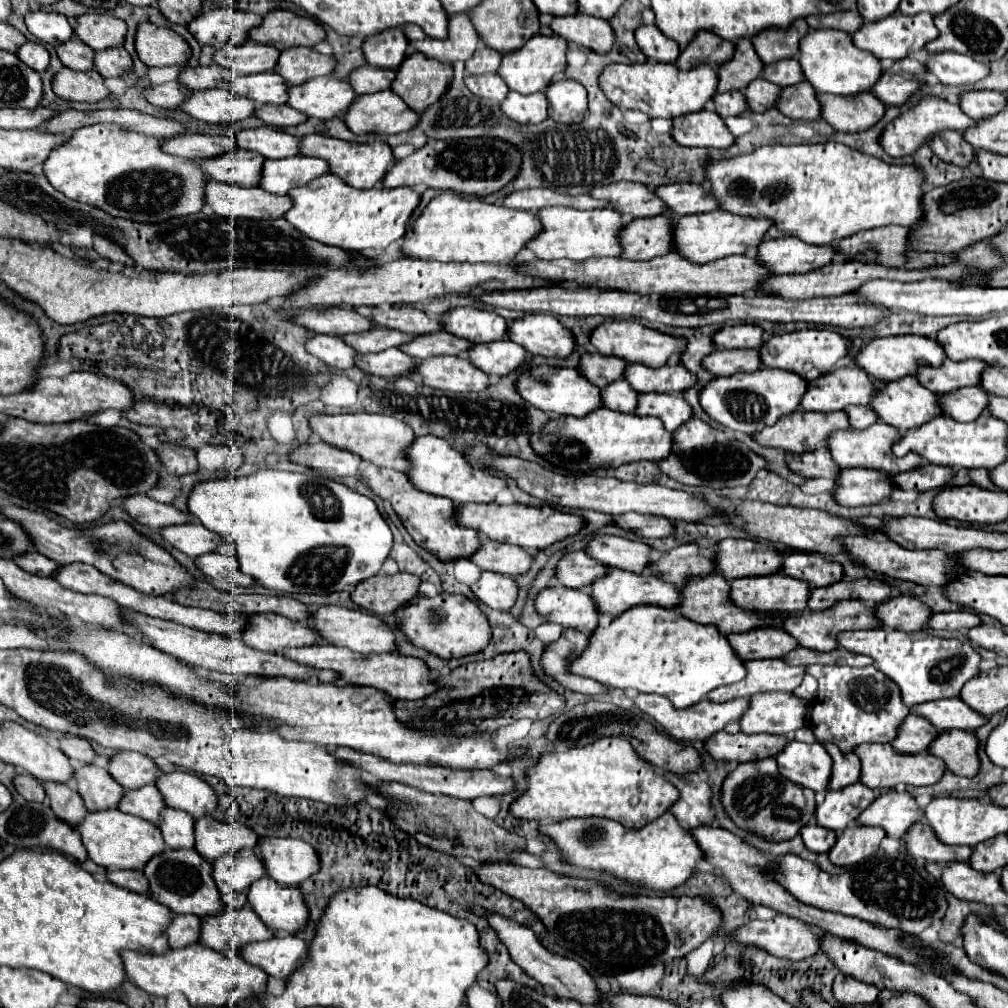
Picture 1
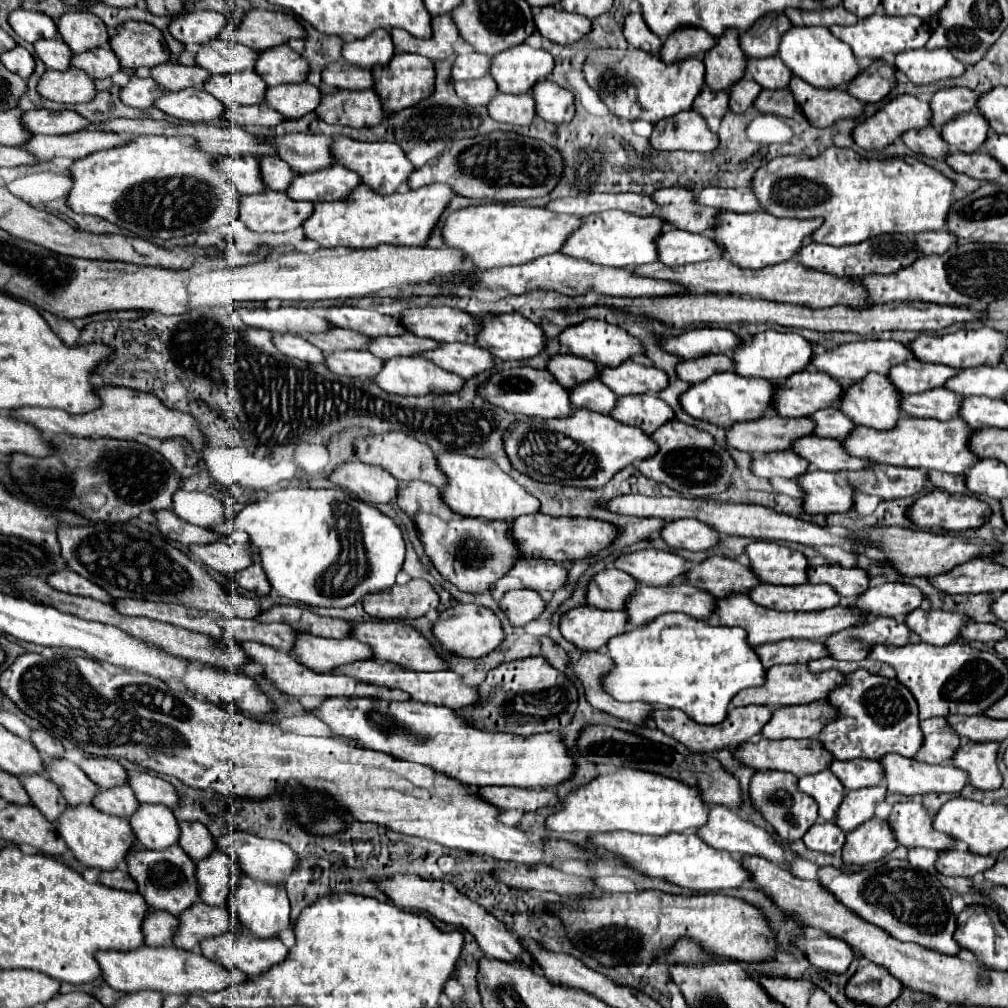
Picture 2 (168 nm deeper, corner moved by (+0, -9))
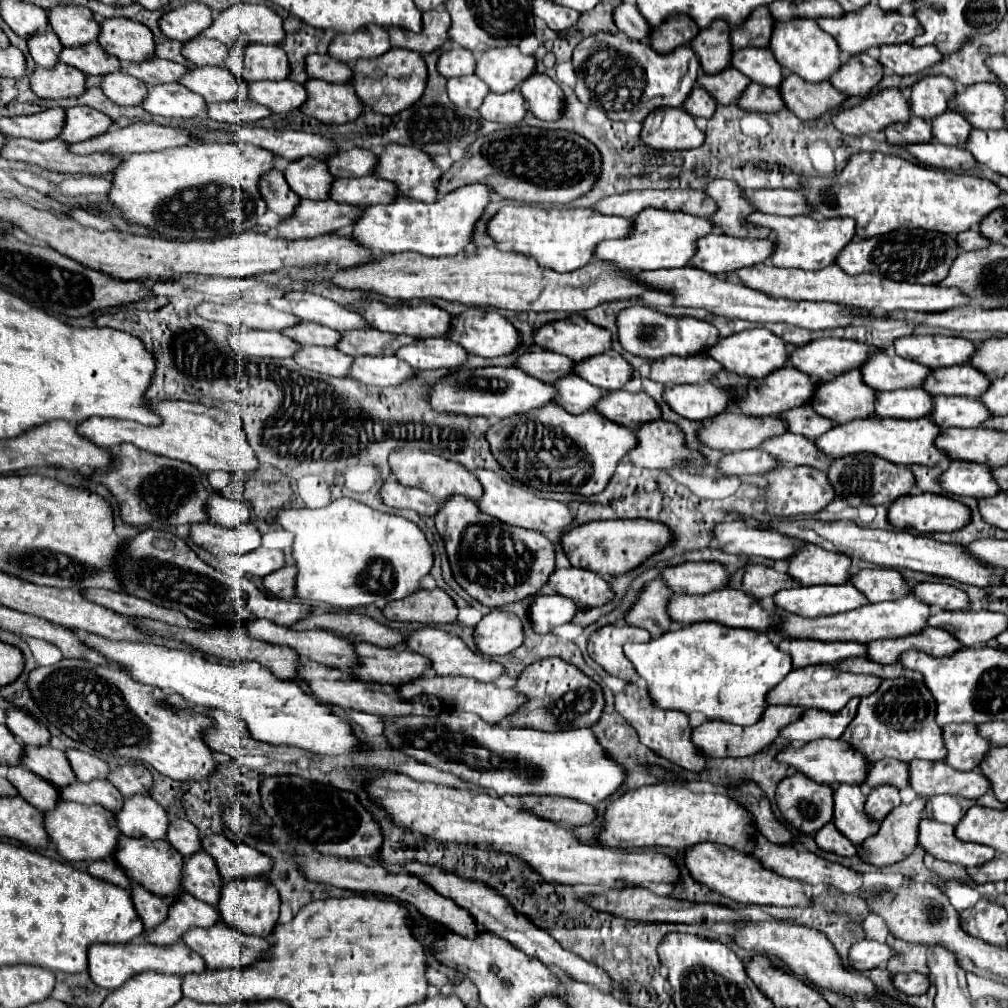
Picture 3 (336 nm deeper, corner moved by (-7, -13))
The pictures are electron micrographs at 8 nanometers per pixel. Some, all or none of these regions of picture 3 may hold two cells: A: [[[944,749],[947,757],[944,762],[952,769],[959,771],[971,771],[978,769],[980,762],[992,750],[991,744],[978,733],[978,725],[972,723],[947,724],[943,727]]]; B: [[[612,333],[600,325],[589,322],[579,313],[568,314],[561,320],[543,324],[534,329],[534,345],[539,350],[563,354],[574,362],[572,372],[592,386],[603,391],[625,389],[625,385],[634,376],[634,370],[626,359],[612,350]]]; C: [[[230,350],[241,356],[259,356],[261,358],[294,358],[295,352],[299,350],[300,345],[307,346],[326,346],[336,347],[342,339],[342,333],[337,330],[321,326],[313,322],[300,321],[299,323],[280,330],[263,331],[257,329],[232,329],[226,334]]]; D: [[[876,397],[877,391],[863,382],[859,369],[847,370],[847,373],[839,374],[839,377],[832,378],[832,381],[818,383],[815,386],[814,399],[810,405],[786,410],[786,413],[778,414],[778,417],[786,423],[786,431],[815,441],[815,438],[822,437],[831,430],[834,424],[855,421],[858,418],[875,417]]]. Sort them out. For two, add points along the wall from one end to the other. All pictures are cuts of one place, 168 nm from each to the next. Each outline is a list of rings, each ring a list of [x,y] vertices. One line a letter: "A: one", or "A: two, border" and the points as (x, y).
A: one
B: two, border (611, 349), (592, 355), (574, 362)
C: two, border (279, 331), (286, 334), (299, 345)
D: two, border (810, 405), (818, 413), (828, 417), (834, 423)

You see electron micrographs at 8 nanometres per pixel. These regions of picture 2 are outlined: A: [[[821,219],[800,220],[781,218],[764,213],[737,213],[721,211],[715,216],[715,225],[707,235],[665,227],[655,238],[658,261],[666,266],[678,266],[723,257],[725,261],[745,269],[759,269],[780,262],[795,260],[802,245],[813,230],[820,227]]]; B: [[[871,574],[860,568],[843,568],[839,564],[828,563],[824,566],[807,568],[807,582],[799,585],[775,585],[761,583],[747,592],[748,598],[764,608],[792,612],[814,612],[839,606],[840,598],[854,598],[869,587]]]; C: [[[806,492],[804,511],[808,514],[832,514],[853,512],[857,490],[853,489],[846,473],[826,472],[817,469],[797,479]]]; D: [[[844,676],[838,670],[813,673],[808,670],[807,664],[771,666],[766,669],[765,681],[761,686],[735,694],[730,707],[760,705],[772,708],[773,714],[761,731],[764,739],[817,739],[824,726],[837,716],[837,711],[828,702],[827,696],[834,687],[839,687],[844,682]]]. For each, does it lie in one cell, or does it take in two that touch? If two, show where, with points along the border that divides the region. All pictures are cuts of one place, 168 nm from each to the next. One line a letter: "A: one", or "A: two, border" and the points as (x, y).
A: two, border (706, 236), (718, 246), (721, 256)
B: two, border (807, 581), (810, 583), (825, 583), (841, 596)
C: one
D: two, border (826, 699), (822, 698), (808, 703), (783, 705), (773, 709)

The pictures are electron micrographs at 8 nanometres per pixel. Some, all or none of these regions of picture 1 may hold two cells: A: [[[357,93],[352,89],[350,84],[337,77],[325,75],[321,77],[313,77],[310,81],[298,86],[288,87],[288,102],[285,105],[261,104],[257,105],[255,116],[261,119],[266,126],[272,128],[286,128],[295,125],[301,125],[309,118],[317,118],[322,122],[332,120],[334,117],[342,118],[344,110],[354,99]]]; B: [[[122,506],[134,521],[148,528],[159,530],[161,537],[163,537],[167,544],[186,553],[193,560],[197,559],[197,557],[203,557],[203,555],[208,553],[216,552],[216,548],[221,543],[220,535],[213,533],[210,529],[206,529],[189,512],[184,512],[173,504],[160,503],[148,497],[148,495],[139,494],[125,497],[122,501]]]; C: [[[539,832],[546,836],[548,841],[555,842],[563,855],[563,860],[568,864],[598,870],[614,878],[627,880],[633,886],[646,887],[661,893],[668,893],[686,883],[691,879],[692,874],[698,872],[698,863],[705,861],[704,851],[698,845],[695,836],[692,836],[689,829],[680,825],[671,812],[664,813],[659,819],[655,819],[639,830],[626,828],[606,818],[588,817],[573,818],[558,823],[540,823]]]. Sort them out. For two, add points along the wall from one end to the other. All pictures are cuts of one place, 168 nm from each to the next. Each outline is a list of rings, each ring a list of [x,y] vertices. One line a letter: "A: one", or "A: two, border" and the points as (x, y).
A: two, border (287, 104), (304, 112), (309, 117)
B: two, border (195, 521), (169, 524), (159, 530)
C: one

